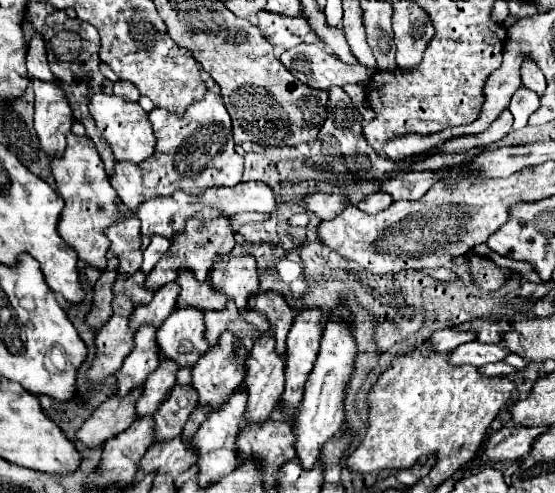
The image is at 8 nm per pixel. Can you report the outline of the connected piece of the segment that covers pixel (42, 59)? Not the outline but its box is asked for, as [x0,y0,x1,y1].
[27,35,55,83]

